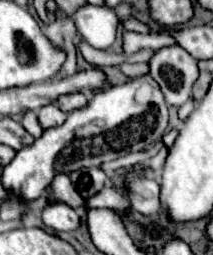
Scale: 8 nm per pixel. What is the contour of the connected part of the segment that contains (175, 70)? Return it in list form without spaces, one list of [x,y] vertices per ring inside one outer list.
[[[181,46],[159,48],[147,62],[149,76],[159,84],[167,104],[181,106],[191,96],[191,86],[197,80],[197,60]]]

